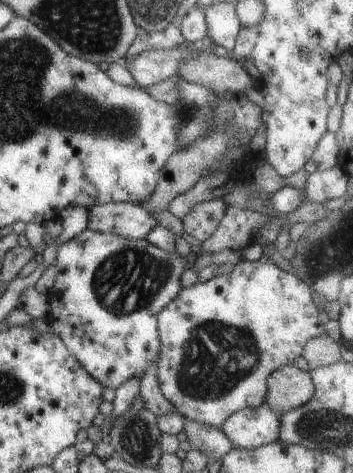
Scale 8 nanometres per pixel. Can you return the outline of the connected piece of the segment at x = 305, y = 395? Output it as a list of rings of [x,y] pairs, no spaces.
[[[285,365],[274,370],[267,379],[265,402],[278,416],[303,406],[315,392],[311,372]]]

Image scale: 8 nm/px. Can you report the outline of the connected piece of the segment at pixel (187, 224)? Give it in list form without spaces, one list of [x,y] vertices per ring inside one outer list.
[[[222,197],[196,204],[182,218],[181,222],[184,232],[199,241],[206,240],[218,228],[218,224],[222,221],[227,206]]]

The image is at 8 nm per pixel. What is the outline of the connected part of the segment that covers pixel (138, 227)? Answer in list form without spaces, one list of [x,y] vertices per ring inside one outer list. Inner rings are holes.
[[[105,203],[89,210],[89,230],[123,238],[144,240],[150,234],[150,230],[158,225],[156,216],[146,212],[139,203]]]

